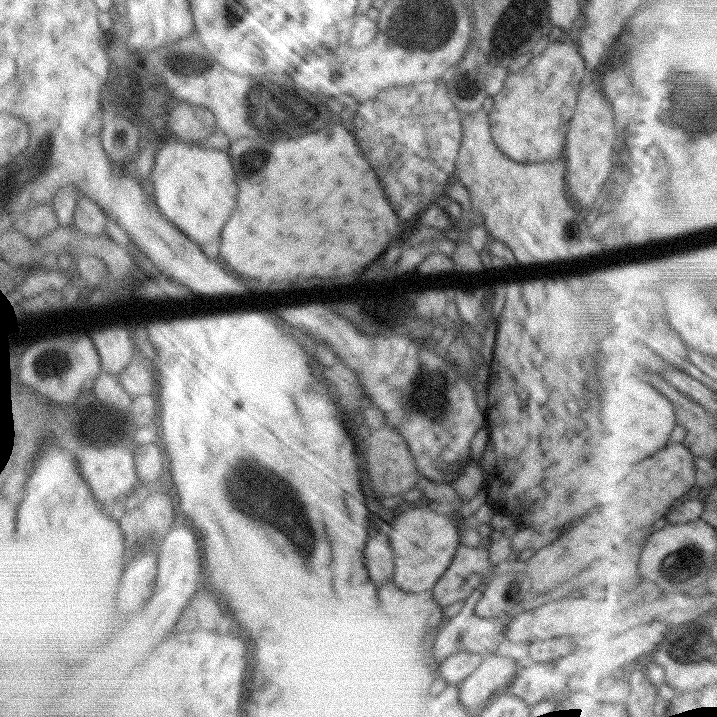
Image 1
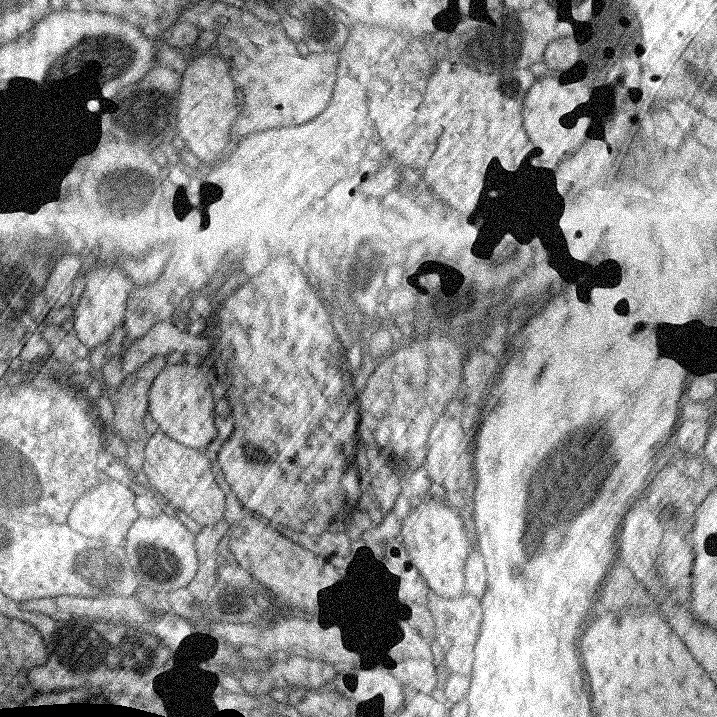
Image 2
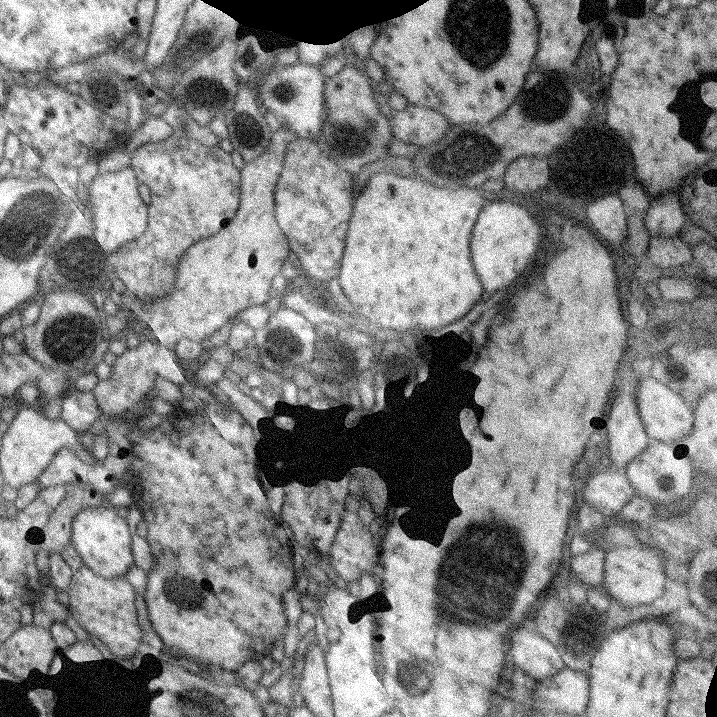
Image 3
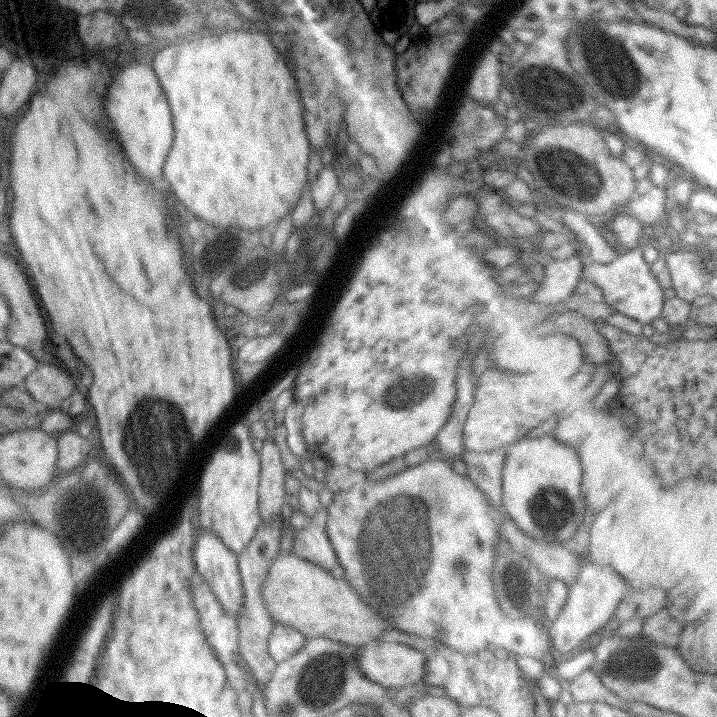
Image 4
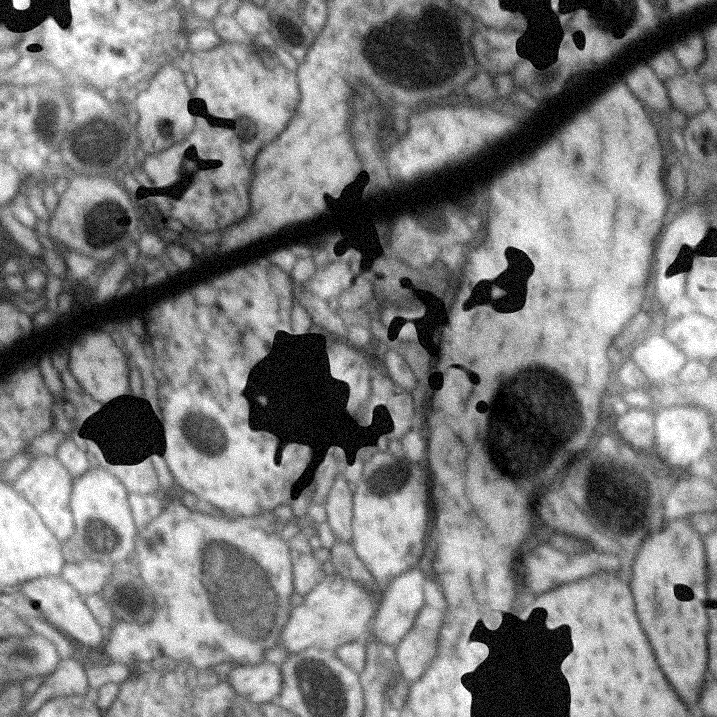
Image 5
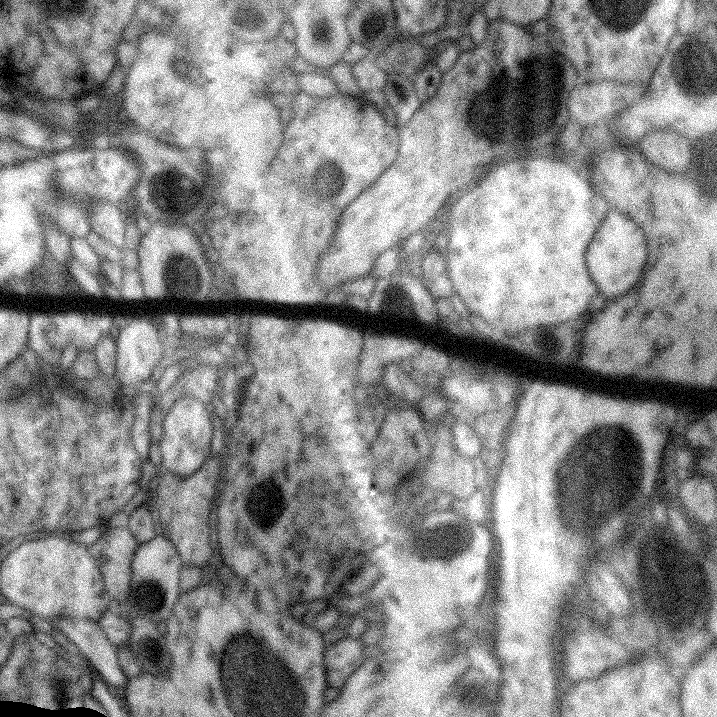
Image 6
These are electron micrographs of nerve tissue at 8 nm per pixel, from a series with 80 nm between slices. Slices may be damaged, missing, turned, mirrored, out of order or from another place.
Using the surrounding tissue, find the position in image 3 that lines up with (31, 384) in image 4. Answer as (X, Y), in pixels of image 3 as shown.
(632, 493)

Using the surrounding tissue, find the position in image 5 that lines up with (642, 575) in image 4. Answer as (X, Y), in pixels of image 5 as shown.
(16, 577)

